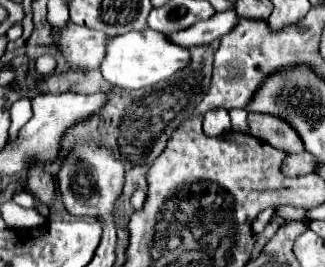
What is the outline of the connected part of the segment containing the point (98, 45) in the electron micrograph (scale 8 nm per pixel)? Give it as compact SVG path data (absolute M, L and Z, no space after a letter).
M72 21L60 31L52 33L54 45L72 69L96 69L104 59L106 35L88 27L76 27Z

